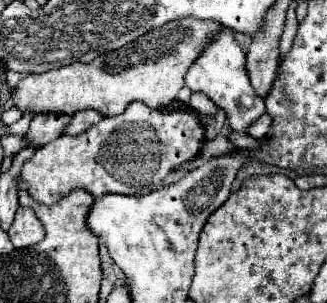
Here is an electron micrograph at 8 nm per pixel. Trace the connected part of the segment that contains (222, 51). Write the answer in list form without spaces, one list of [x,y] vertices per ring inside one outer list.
[[[224,28],[216,34],[212,34],[212,38],[208,38],[204,50],[200,52],[200,56],[192,62],[192,66],[186,72],[186,86],[196,92],[204,92],[206,96],[212,98],[212,102],[216,106],[224,108],[234,132],[248,134],[248,128],[262,114],[266,114],[264,98],[252,90],[252,84],[250,84],[248,72],[246,72],[246,54],[242,52],[240,44],[236,42],[232,30]]]

